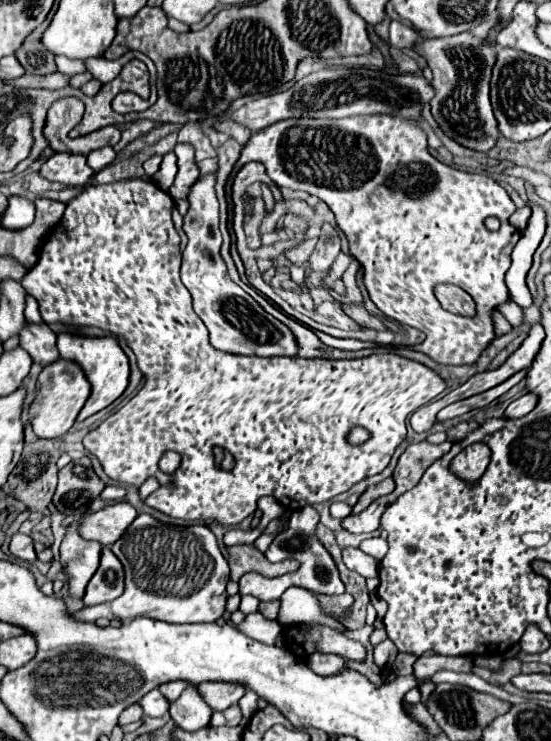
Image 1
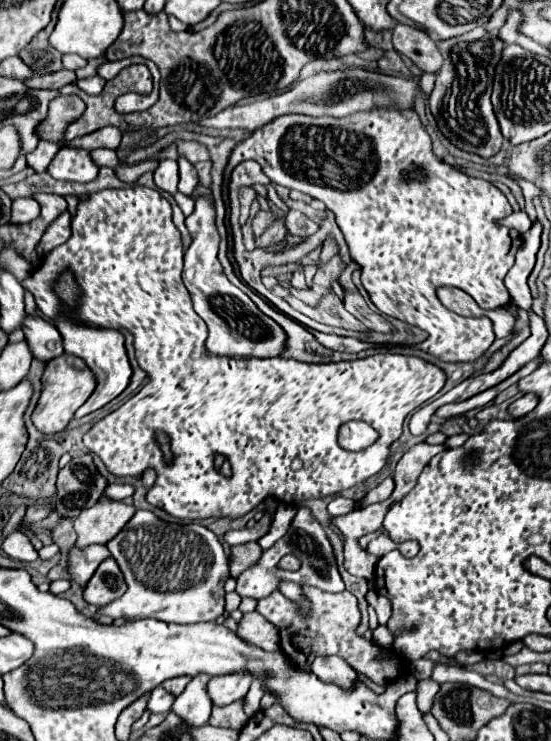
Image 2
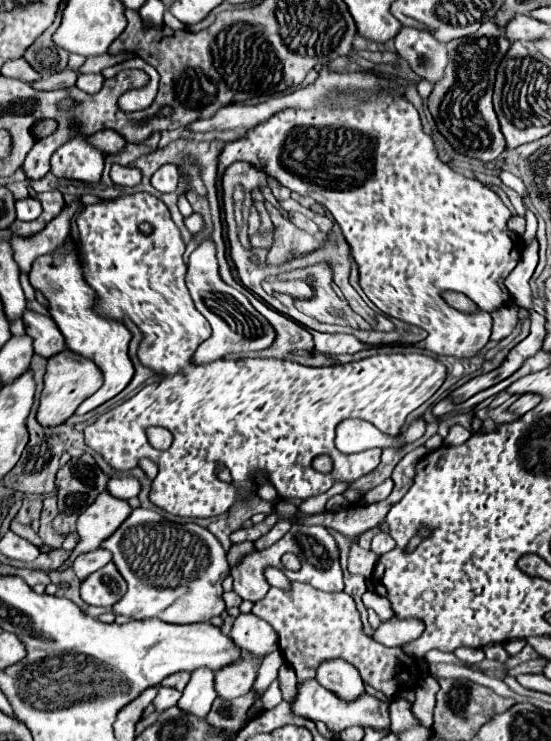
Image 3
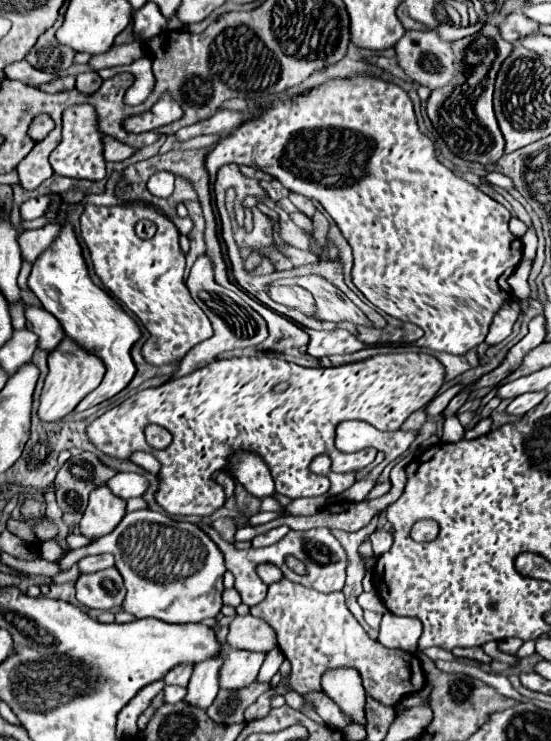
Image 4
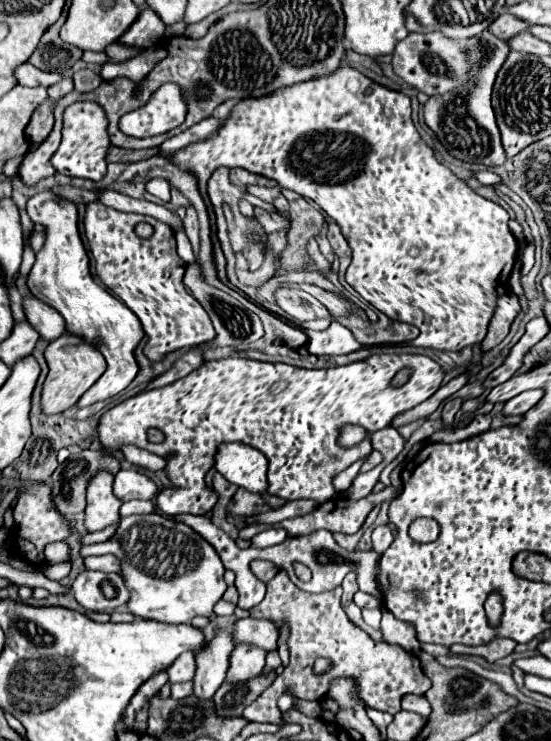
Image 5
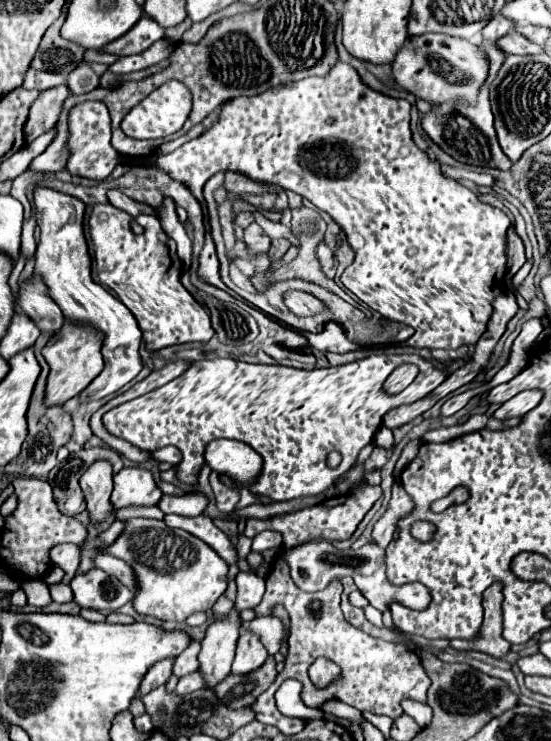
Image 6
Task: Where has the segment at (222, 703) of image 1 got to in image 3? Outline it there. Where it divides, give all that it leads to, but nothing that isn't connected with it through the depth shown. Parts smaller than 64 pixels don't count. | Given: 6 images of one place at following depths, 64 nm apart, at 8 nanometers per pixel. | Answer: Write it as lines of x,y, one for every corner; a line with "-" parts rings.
252,654
244,656
244,660
216,672
214,688
218,692
218,698
234,700
236,696
248,694
256,680
256,672
258,672
258,662
256,662
256,656
252,656

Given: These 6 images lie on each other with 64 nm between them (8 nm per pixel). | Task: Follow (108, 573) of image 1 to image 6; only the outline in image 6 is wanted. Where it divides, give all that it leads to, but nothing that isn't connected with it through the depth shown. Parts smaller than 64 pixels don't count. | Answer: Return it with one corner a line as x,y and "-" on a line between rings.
102,570
76,574
70,586
74,592
74,602
80,608
92,610
118,610
134,596
134,592
126,590
126,586
120,584
118,578
108,576

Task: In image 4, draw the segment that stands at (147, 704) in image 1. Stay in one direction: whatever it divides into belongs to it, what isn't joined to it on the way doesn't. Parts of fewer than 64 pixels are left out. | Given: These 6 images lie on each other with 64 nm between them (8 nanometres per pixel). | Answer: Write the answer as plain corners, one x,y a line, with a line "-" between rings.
164,686
164,702
166,704
176,704
186,696
186,688
180,686

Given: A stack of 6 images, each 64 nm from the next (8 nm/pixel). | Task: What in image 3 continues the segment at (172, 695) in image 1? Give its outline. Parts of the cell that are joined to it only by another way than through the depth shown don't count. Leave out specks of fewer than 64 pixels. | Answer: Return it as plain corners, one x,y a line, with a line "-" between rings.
178,672
178,674
172,674
172,676
164,678
164,686
176,688
178,692
182,692
184,686
188,684
188,680
190,680
190,674
188,674
188,672

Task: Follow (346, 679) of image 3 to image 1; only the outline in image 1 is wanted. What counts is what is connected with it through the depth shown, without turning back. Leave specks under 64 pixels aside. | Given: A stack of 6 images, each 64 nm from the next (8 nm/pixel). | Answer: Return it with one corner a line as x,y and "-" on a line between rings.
312,652
308,656
308,666
322,674
322,676
332,676
336,674
340,668
344,668
344,660
336,654
320,654
320,652

